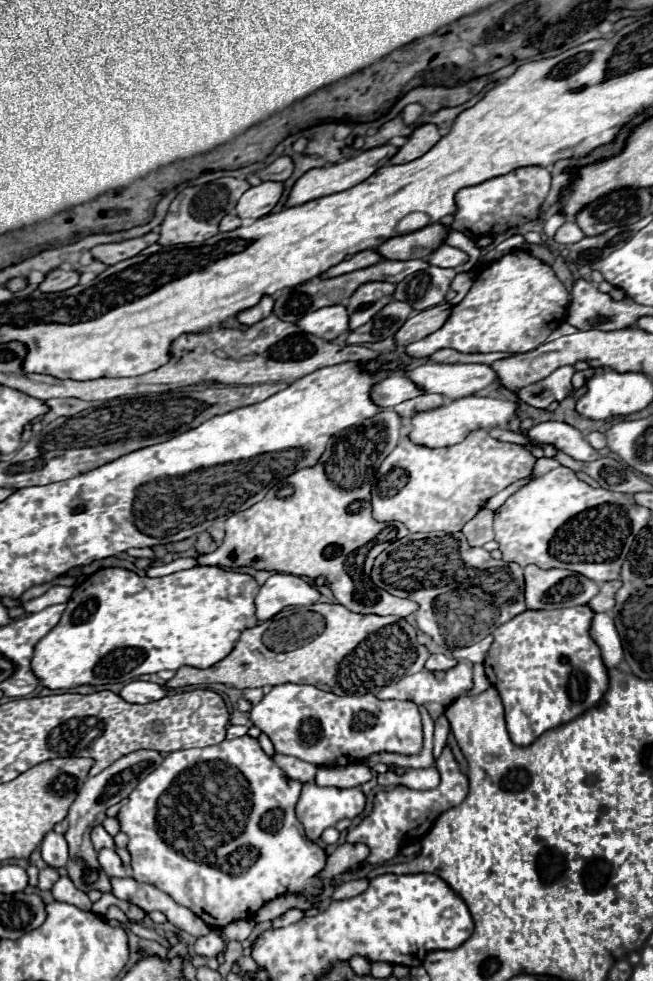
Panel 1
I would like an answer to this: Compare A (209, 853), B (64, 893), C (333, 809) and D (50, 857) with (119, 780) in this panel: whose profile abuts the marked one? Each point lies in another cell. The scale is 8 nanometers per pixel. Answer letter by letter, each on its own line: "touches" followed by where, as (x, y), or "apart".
A: touches (145, 776)
B: touches (75, 885)
C: apart
D: touches (67, 849)

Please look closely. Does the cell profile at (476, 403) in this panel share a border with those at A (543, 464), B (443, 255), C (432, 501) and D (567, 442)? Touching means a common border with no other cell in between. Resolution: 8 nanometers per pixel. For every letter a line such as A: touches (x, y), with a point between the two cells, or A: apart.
A: apart
B: apart
C: touches (447, 445)
D: apart

